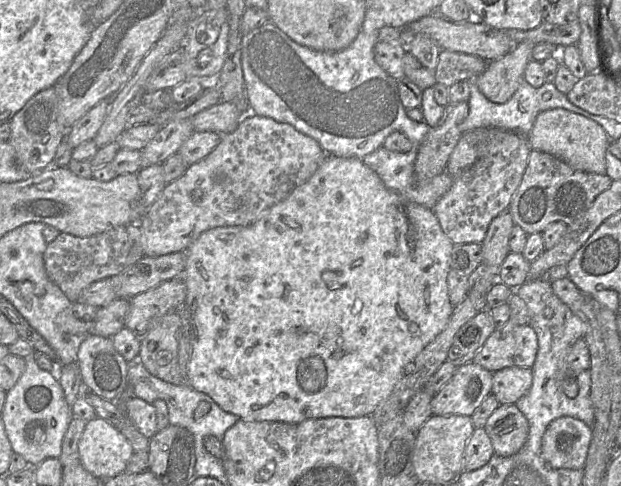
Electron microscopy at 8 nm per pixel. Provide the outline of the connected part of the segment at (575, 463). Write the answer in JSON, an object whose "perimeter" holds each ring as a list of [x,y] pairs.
{"perimeter":[[[562,416],[551,421],[541,441],[541,456],[553,468],[577,470],[584,467],[592,427],[583,421]]]}

